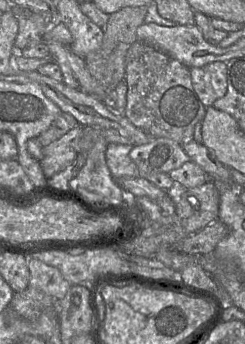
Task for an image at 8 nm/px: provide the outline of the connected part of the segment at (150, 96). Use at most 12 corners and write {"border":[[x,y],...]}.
{"border":[[136,40],[126,117],[181,146],[206,115],[190,69]]}

